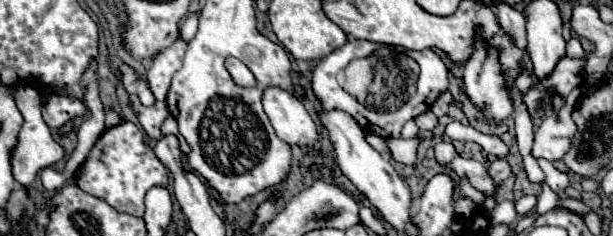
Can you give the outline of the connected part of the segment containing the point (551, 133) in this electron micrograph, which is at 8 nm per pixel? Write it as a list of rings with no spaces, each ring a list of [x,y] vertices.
[[[576,87],[566,97],[564,109],[560,109],[560,117],[544,117],[534,129],[534,157],[544,157],[548,161],[562,159],[564,153],[572,147],[572,137],[576,135],[576,123],[572,121],[572,107],[583,94],[583,87]]]

